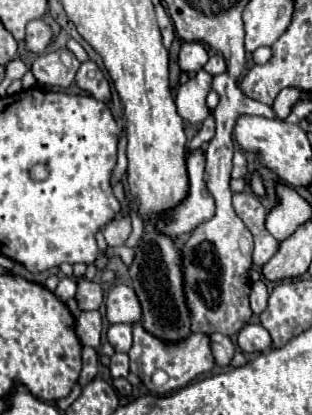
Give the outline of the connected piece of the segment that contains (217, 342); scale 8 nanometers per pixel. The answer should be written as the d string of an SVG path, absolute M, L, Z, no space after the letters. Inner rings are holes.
M211 333L209 339L211 339L211 353L215 357L215 363L219 367L227 367L233 359L233 353L235 353L231 339L221 333Z

